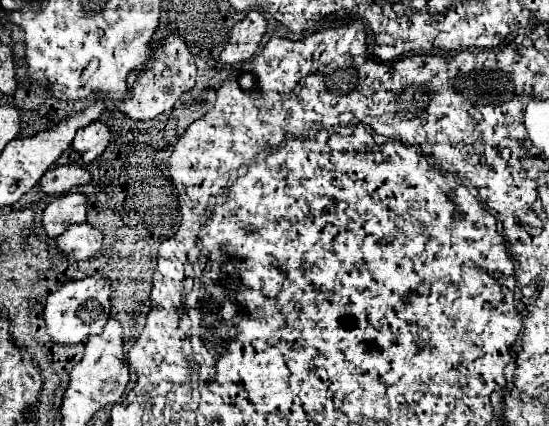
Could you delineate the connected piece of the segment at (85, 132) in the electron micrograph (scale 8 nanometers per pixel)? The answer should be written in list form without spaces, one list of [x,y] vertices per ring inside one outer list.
[[[91,122],[89,126],[77,130],[75,140],[71,142],[71,148],[75,154],[81,156],[83,164],[91,164],[95,158],[103,154],[111,138],[111,132],[101,122]]]

